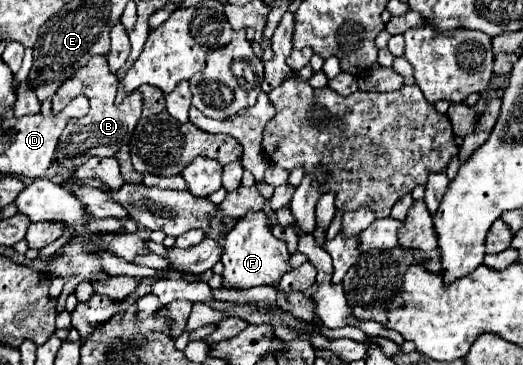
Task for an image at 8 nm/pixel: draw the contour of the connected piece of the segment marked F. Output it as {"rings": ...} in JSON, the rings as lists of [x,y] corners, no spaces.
{"rings":[[[248,212],[248,216],[242,216],[236,222],[236,228],[232,228],[232,232],[228,232],[228,236],[224,238],[224,252],[222,252],[222,264],[224,264],[224,272],[222,272],[222,286],[224,288],[254,288],[254,286],[276,286],[280,282],[280,278],[290,272],[290,252],[288,246],[284,244],[284,240],[278,240],[272,236],[270,228],[268,228],[268,216],[264,212]]]}

